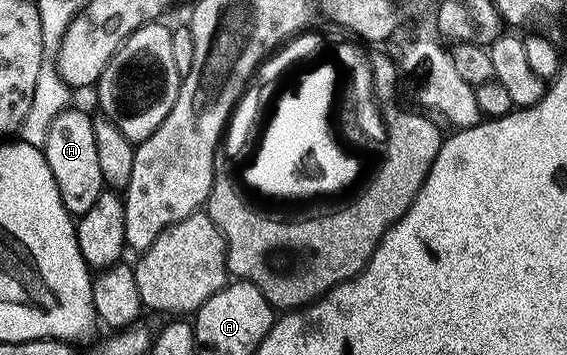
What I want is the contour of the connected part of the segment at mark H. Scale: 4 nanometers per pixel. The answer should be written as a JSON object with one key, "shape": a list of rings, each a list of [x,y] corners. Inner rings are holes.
{"shape":[[[74,108],[61,111],[52,120],[42,149],[44,159],[50,166],[51,175],[58,184],[63,206],[73,216],[86,213],[104,189],[104,177],[99,167],[91,115]]]}

